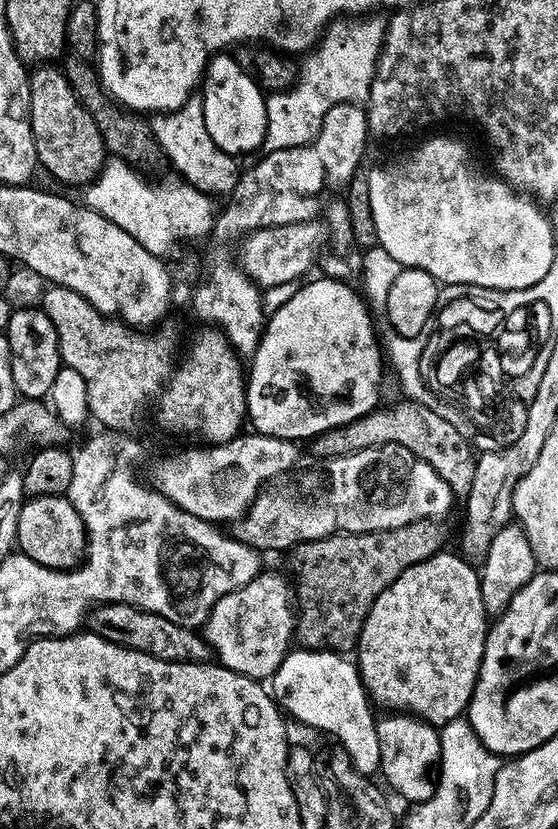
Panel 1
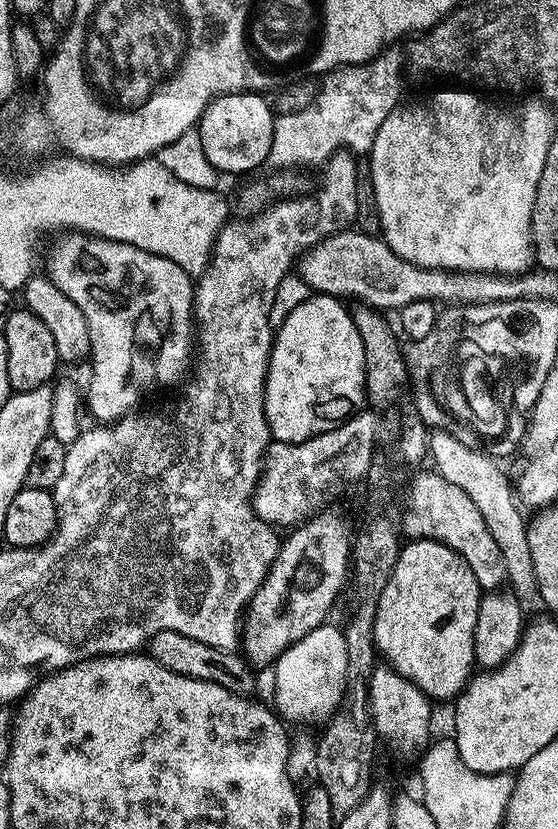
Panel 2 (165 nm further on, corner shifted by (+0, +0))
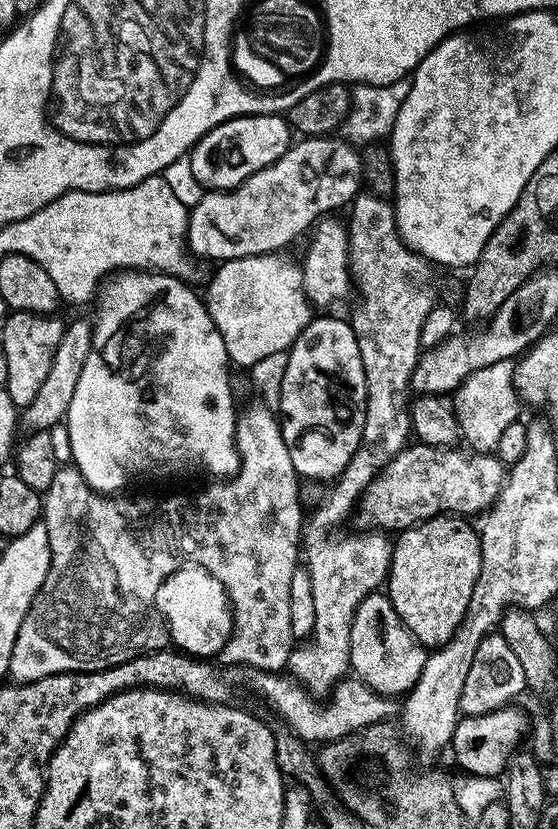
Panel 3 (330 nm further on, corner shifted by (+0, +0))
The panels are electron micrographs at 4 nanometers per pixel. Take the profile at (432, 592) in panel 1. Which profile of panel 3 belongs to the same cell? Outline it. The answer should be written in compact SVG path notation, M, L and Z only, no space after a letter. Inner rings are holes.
M441 514L429 520L423 520L421 524L415 524L413 528L403 529L397 535L400 537L395 537L392 545L392 565L388 567L386 595L390 603L394 606L394 610L398 610L398 614L404 620L404 625L411 630L417 640L423 642L425 645L443 646L454 634L454 630L458 630L458 626L466 614L466 605L470 602L470 593L474 591L474 582L478 582L478 574L480 573L480 533L475 527L471 528L468 524L471 523L465 517L455 514Z

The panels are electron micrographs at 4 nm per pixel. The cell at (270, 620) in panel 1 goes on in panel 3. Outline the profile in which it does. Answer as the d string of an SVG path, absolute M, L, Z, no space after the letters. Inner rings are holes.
M419 442L409 443L407 448L396 455L395 458L381 470L374 479L368 483L364 492L360 495L359 501L354 509L354 524L360 530L389 530L388 528L396 528L395 530L403 530L405 528L413 528L415 524L421 524L423 520L429 520L441 514L455 514L465 518L472 518L475 512L479 514L487 513L488 509L492 507L492 503L498 498L498 494L502 490L504 481L506 479L506 466L495 454L487 452L475 452L471 450L463 450L459 452L459 447L456 446L437 446L435 444L422 444Z

